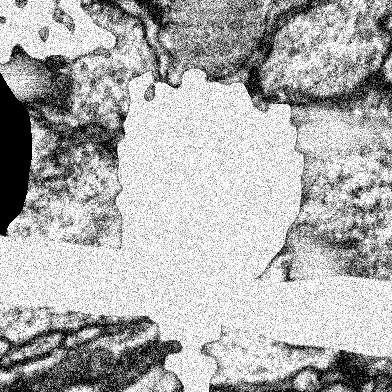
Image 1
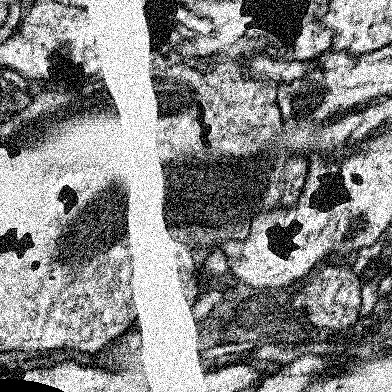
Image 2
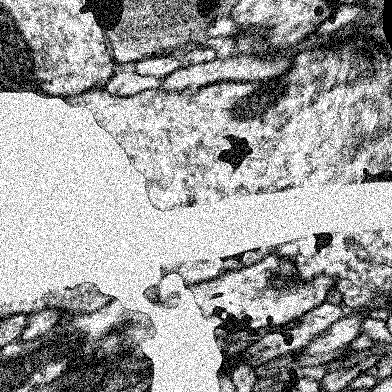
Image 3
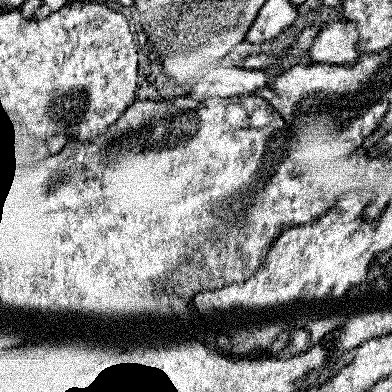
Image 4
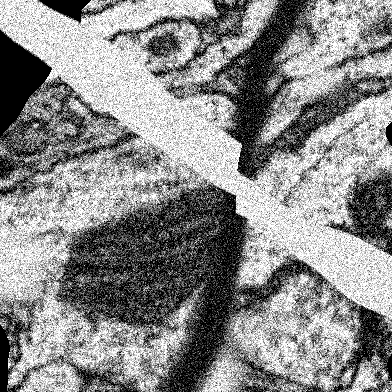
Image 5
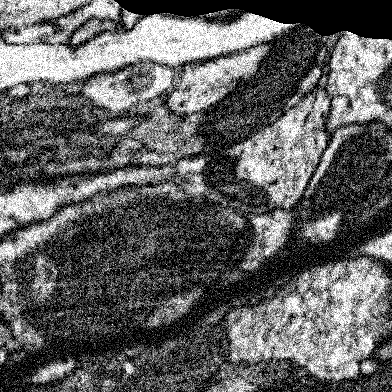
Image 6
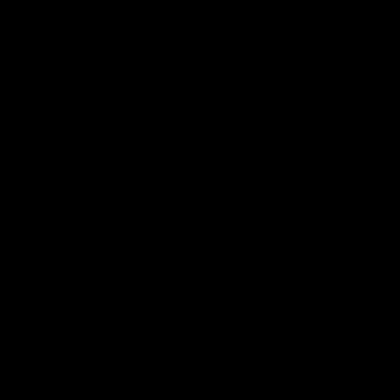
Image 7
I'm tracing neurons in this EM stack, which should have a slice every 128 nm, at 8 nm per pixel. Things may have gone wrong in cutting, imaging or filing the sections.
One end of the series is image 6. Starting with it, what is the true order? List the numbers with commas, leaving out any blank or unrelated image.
6, 5, 2, 4, 3, 1

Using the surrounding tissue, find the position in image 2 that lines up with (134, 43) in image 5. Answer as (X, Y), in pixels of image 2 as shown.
(51, 42)

